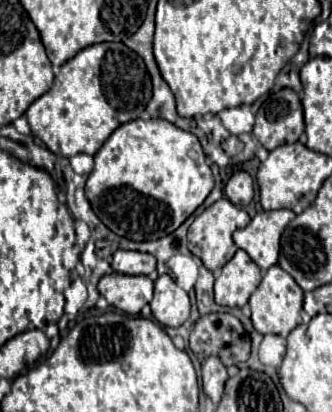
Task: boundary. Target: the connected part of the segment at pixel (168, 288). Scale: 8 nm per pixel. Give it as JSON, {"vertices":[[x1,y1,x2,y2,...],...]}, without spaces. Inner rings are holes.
{"vertices":[[164,274,154,282,154,298,150,308,162,326,178,328,190,316,190,298,168,274]]}

